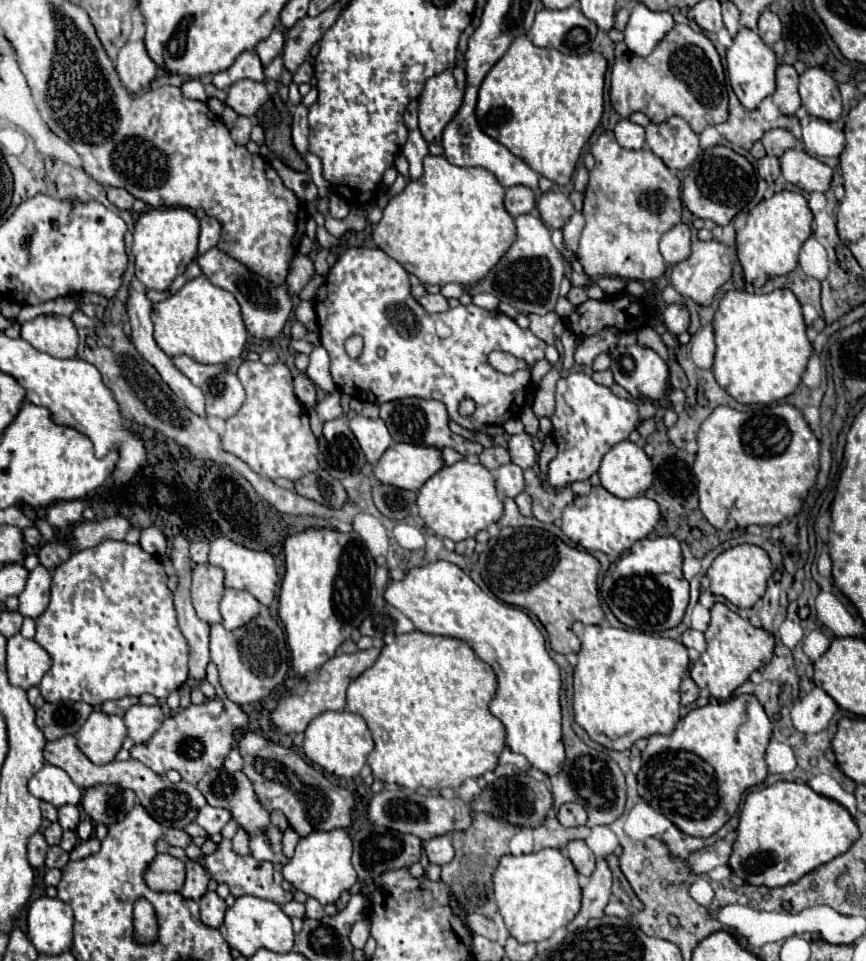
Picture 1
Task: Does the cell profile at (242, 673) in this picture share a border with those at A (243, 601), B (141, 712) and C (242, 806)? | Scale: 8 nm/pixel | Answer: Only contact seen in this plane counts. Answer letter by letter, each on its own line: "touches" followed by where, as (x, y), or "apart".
A: touches (241, 625)
B: apart
C: apart

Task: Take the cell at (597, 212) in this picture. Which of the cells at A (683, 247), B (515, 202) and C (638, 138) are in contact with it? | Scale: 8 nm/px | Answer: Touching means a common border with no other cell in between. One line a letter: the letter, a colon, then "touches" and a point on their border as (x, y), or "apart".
A: touches (660, 240)
B: apart
C: touches (625, 147)

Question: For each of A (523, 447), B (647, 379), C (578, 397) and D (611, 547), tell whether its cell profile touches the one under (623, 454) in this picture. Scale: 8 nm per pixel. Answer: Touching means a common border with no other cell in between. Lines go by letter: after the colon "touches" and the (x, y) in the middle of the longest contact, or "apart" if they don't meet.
A: apart
B: apart
C: touches (608, 451)
D: touches (616, 495)

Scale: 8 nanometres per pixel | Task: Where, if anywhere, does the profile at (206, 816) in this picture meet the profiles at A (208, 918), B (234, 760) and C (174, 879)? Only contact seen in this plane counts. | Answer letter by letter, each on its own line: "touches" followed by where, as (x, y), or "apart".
A: apart
B: apart
C: apart

